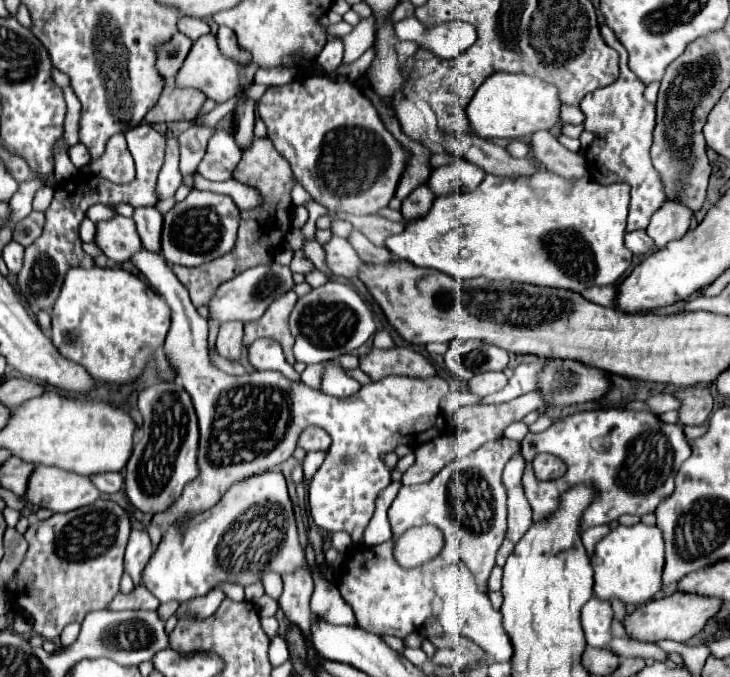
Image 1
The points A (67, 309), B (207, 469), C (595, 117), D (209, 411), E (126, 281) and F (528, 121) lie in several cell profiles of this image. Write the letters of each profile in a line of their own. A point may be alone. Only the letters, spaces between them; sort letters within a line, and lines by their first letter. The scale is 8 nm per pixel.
A E
B D
C
F

